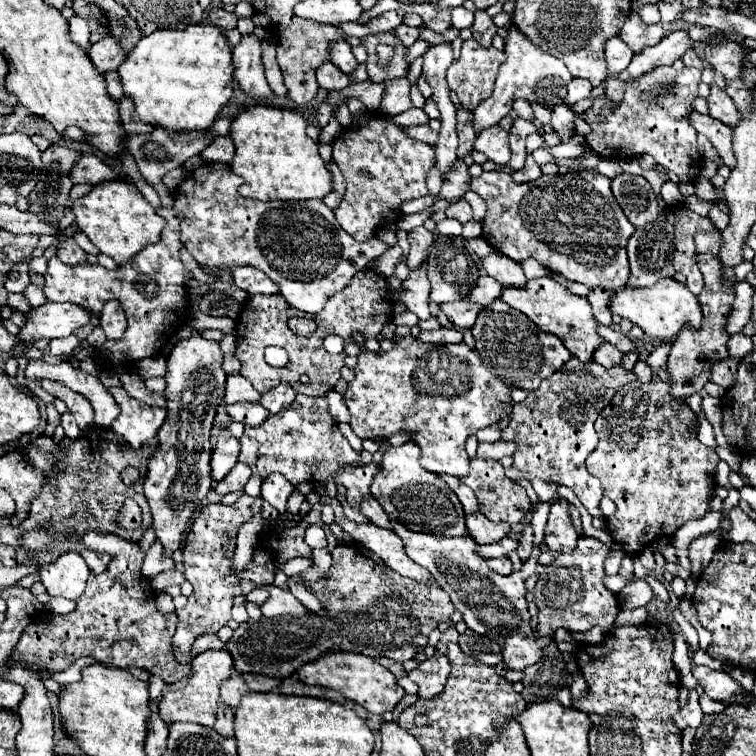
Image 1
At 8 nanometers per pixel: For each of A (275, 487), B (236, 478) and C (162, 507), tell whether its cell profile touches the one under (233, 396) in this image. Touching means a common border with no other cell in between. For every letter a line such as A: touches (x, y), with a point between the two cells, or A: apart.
A: apart
B: apart
C: touches (224, 389)

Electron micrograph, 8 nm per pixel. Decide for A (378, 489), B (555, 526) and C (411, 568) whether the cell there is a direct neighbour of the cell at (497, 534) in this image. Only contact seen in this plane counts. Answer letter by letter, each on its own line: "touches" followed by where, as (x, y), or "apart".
A: touches (465, 524)
B: apart
C: apart

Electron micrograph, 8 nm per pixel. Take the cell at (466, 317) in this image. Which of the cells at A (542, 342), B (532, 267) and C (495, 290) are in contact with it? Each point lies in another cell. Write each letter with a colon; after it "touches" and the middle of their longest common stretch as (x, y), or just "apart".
A: touches (477, 317)
B: apart
C: touches (476, 302)

